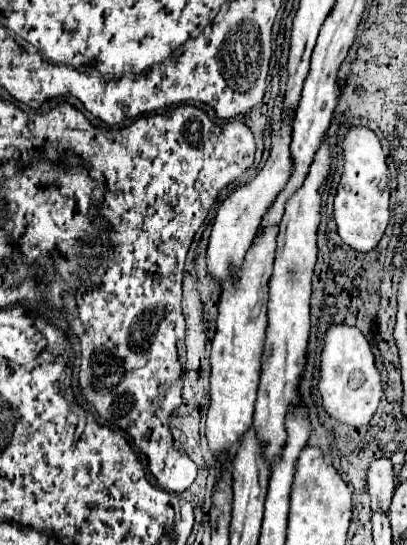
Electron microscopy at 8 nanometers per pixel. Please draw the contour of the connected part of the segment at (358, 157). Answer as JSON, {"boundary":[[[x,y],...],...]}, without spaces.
{"boundary":[[[352,128],[344,138],[344,172],[334,198],[334,220],[340,238],[356,252],[372,252],[390,222],[390,172],[378,136],[364,128]]]}

